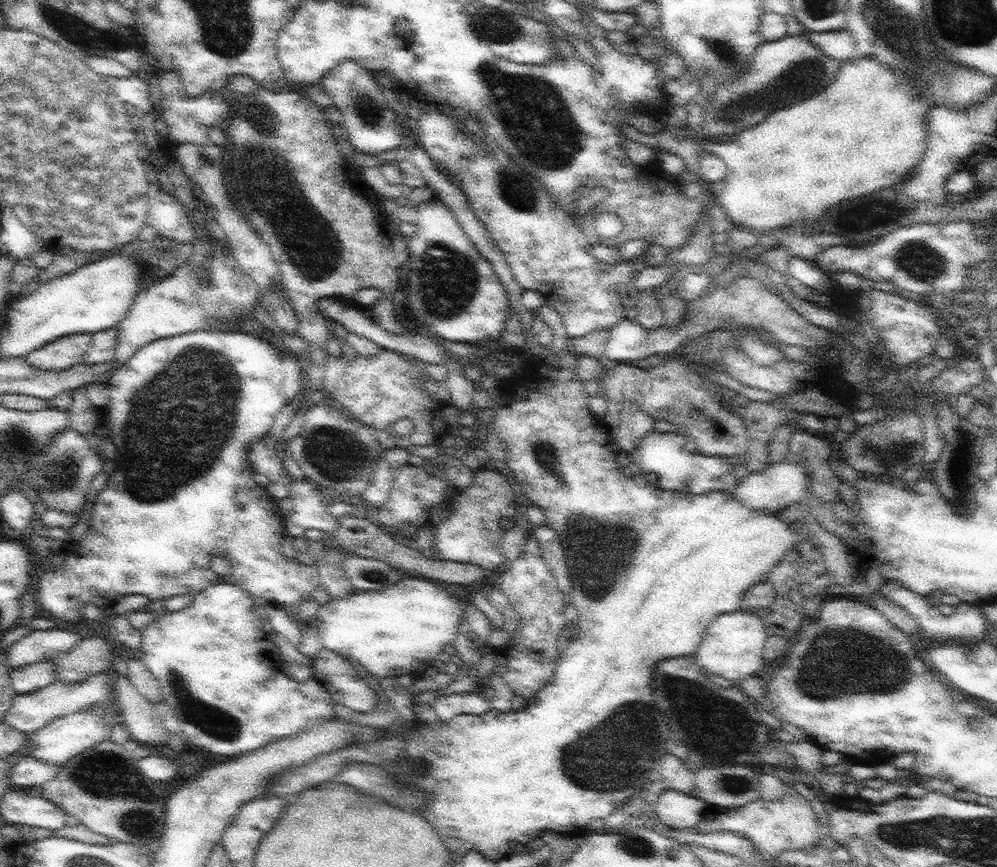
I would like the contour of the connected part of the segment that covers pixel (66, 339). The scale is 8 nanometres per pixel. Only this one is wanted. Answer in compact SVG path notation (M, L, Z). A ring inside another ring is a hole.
M90 332L82 334L68 334L56 338L54 342L44 344L42 348L34 350L26 356L26 362L38 370L66 370L84 360L84 355L92 343Z

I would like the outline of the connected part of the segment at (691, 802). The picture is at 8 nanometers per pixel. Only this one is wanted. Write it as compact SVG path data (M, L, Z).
M668 789L660 795L655 811L668 826L675 829L696 829L707 808L707 802L696 795Z

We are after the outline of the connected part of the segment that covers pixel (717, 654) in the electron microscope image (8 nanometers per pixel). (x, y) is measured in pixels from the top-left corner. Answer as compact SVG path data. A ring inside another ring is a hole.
M740 608L728 614L721 614L710 623L693 658L698 666L702 666L702 670L714 672L716 678L720 676L724 680L740 684L748 676L766 670L763 652L767 638L768 632L762 617L752 610Z

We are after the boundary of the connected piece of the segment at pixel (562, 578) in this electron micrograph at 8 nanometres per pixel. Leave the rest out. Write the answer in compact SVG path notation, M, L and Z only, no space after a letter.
M546 524L534 526L532 532L538 539L545 562L552 570L560 590L563 593L570 593L570 590L572 590L572 574L570 574L570 568L568 568L568 559L566 559L564 548L562 548L560 536L558 536L556 530Z

